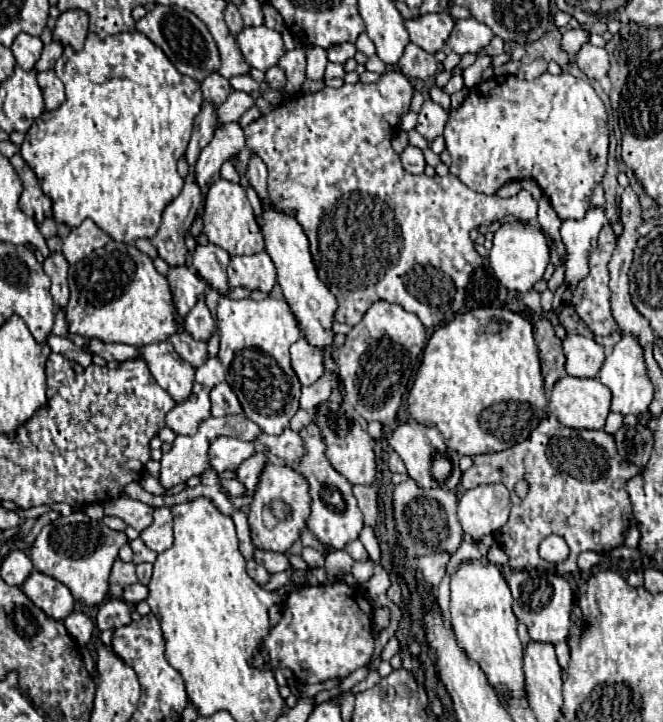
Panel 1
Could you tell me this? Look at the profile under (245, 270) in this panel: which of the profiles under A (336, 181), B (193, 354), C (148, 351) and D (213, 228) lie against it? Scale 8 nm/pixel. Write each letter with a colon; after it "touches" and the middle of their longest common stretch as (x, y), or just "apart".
A: apart
B: apart
C: apart
D: touches (247, 254)

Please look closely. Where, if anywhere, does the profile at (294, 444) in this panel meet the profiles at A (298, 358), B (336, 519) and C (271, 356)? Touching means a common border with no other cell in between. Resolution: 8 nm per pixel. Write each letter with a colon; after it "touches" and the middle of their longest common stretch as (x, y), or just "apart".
A: apart
B: touches (302, 446)
C: touches (274, 434)

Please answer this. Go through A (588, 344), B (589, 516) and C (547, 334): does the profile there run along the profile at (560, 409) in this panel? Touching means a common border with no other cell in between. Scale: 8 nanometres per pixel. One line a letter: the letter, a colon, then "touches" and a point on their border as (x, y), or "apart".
A: touches (580, 377)
B: touches (569, 426)
C: touches (554, 385)

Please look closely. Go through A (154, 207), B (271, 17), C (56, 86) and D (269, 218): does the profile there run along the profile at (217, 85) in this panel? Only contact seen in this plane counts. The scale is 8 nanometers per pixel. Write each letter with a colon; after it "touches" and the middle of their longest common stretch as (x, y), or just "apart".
A: touches (201, 90)
B: apart
C: apart
D: apart

